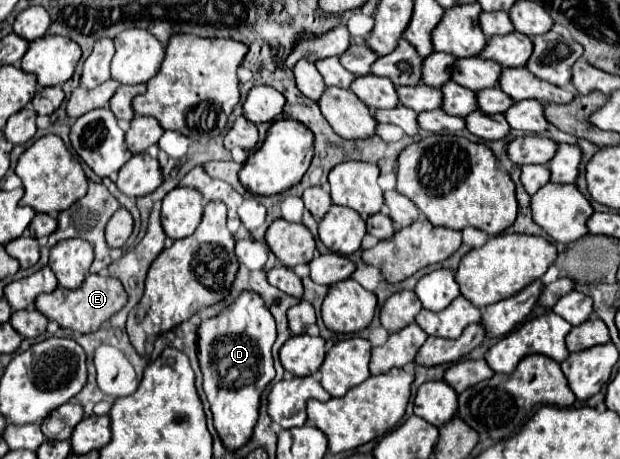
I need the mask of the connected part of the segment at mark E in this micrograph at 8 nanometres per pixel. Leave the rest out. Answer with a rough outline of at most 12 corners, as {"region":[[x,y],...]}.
{"region":[[89,274],[77,290],[39,294],[61,328],[95,332],[127,304],[117,278]]}

